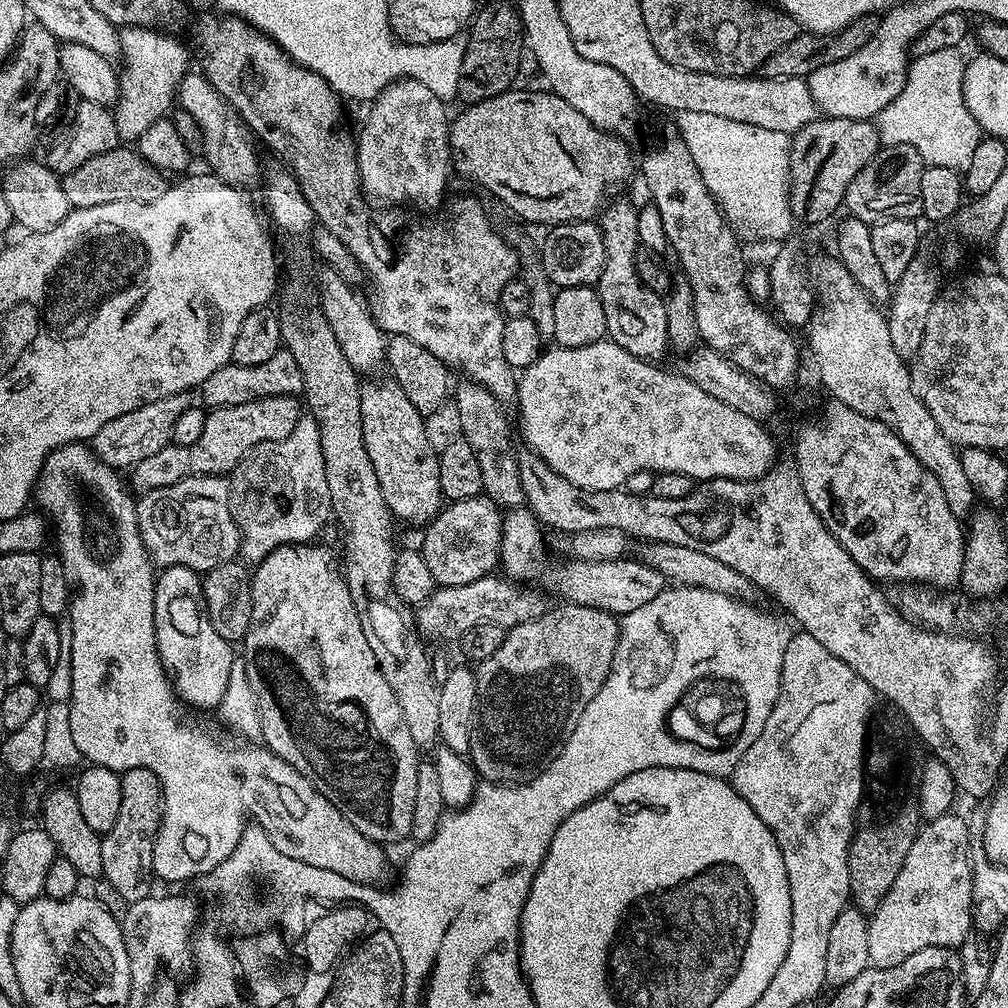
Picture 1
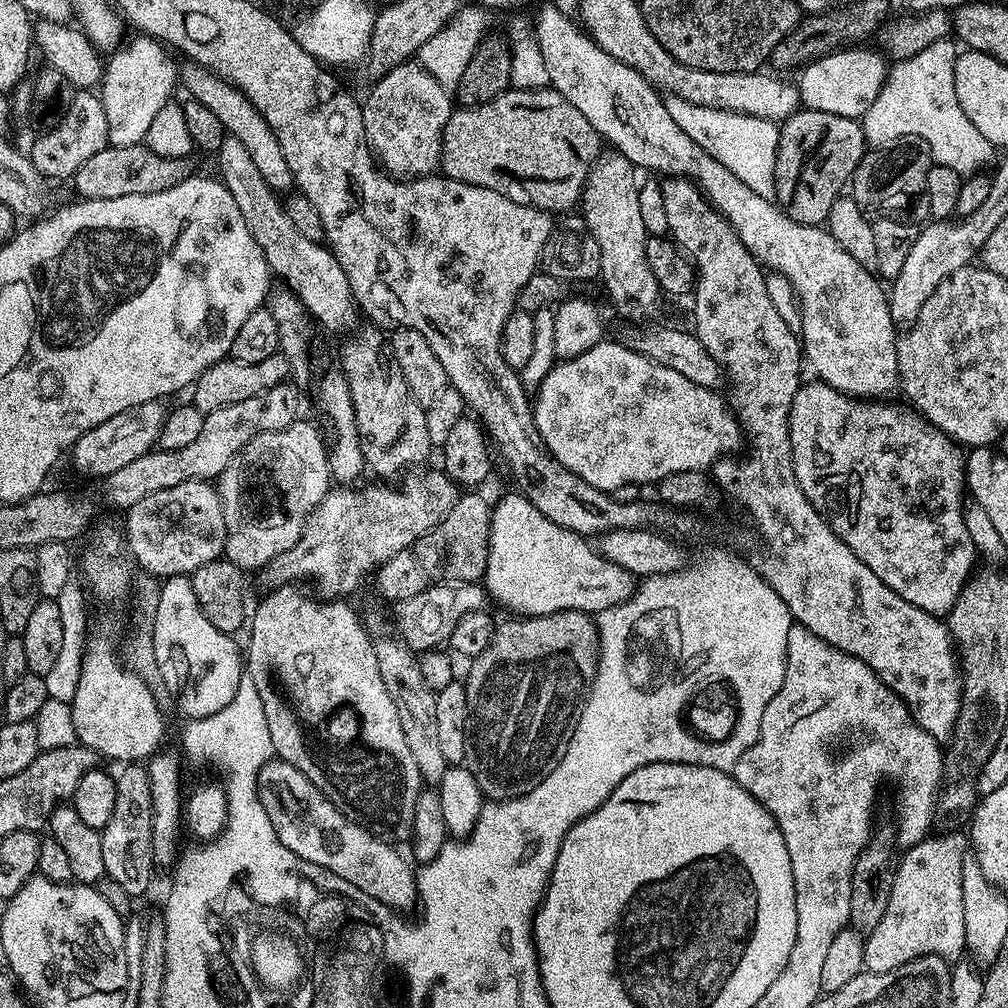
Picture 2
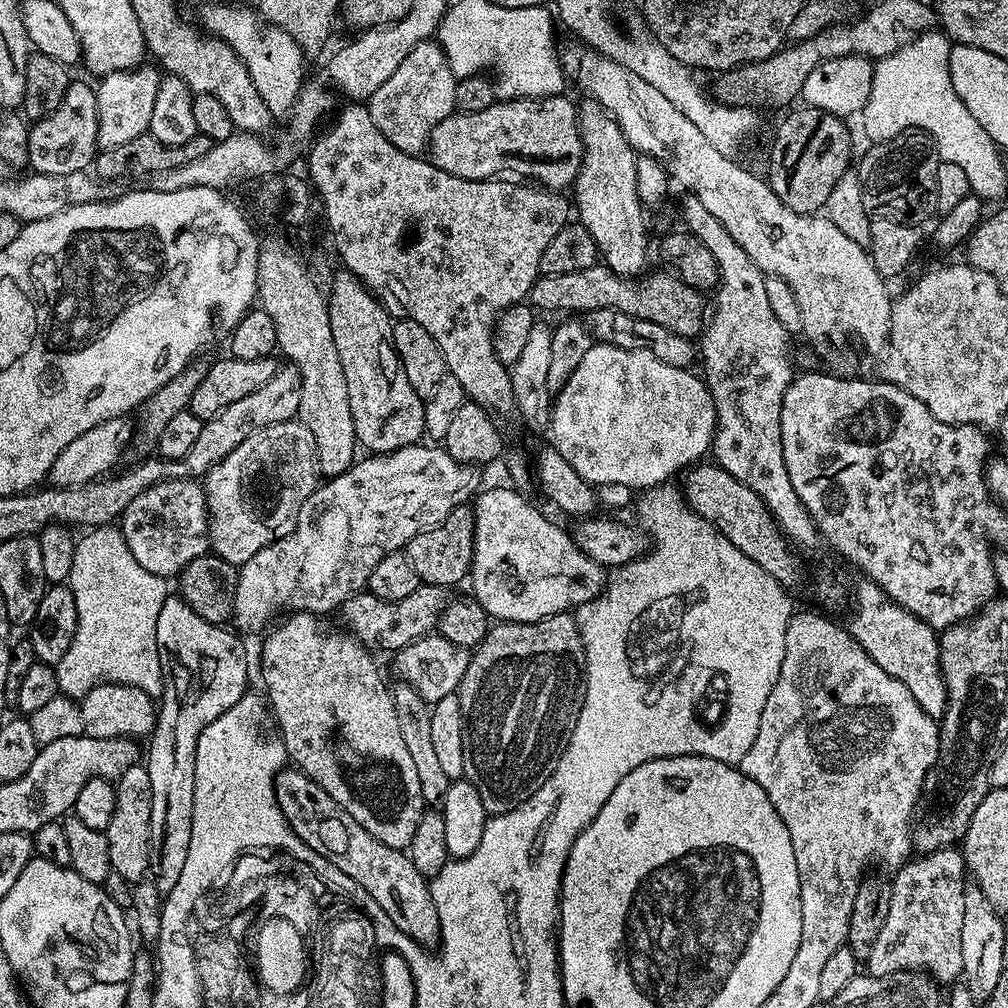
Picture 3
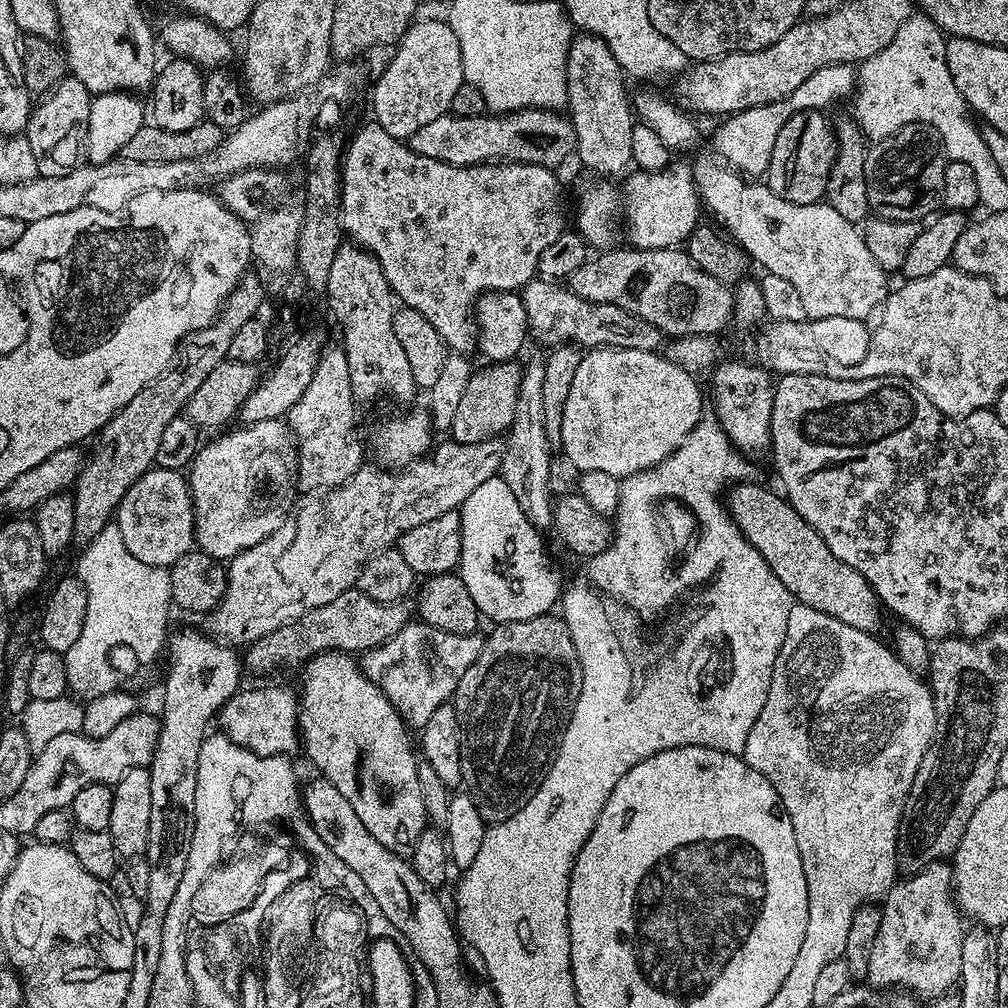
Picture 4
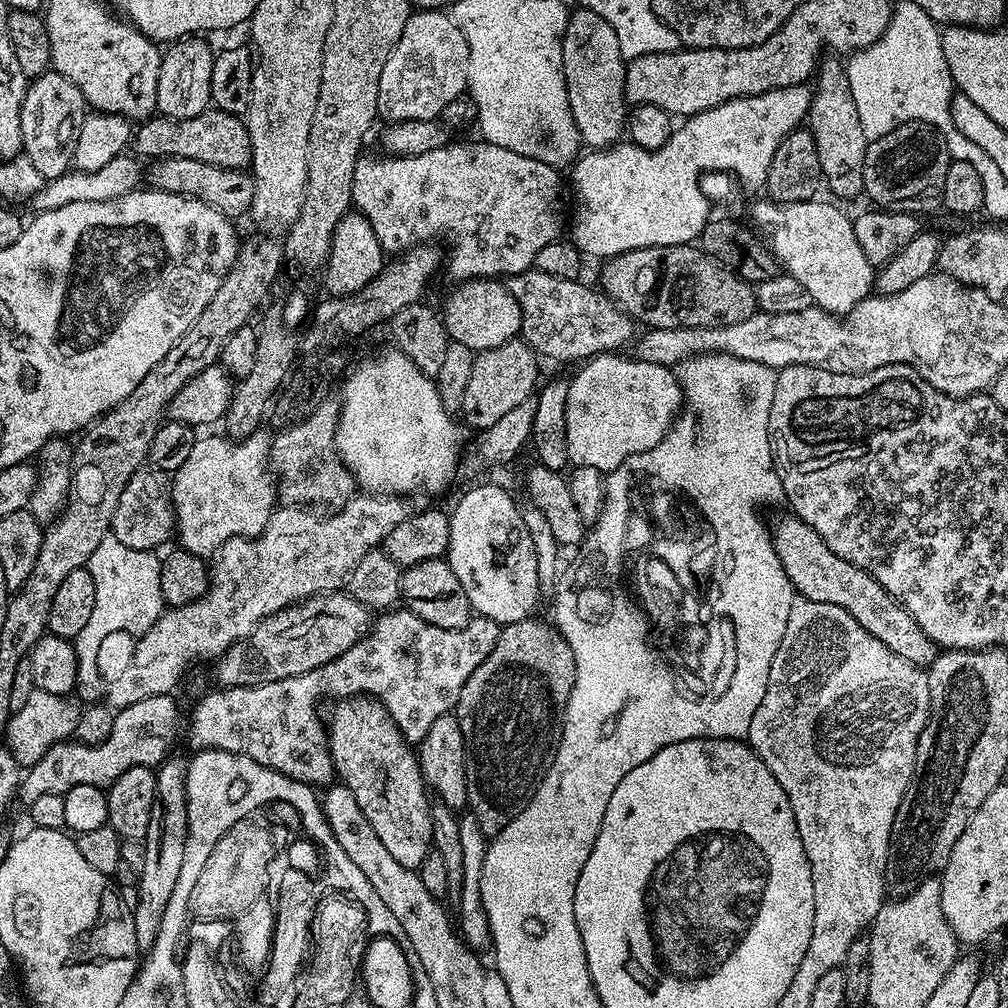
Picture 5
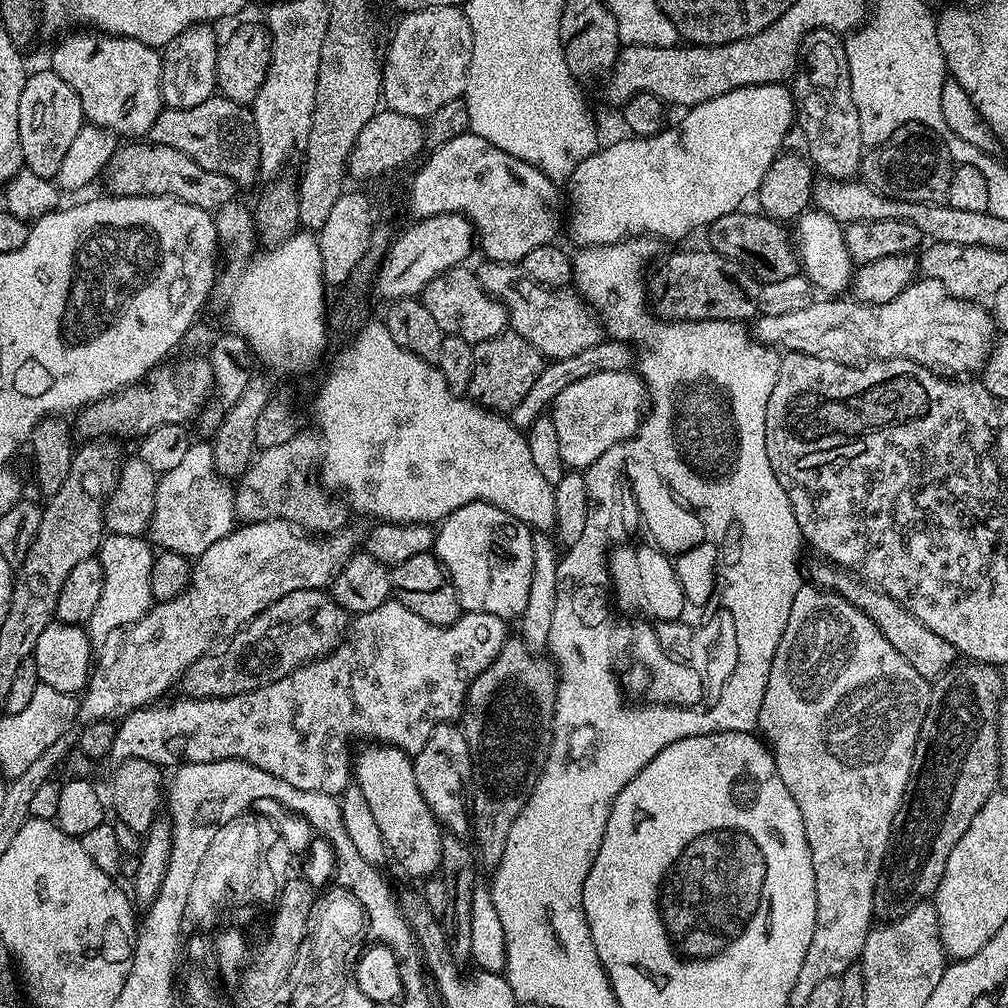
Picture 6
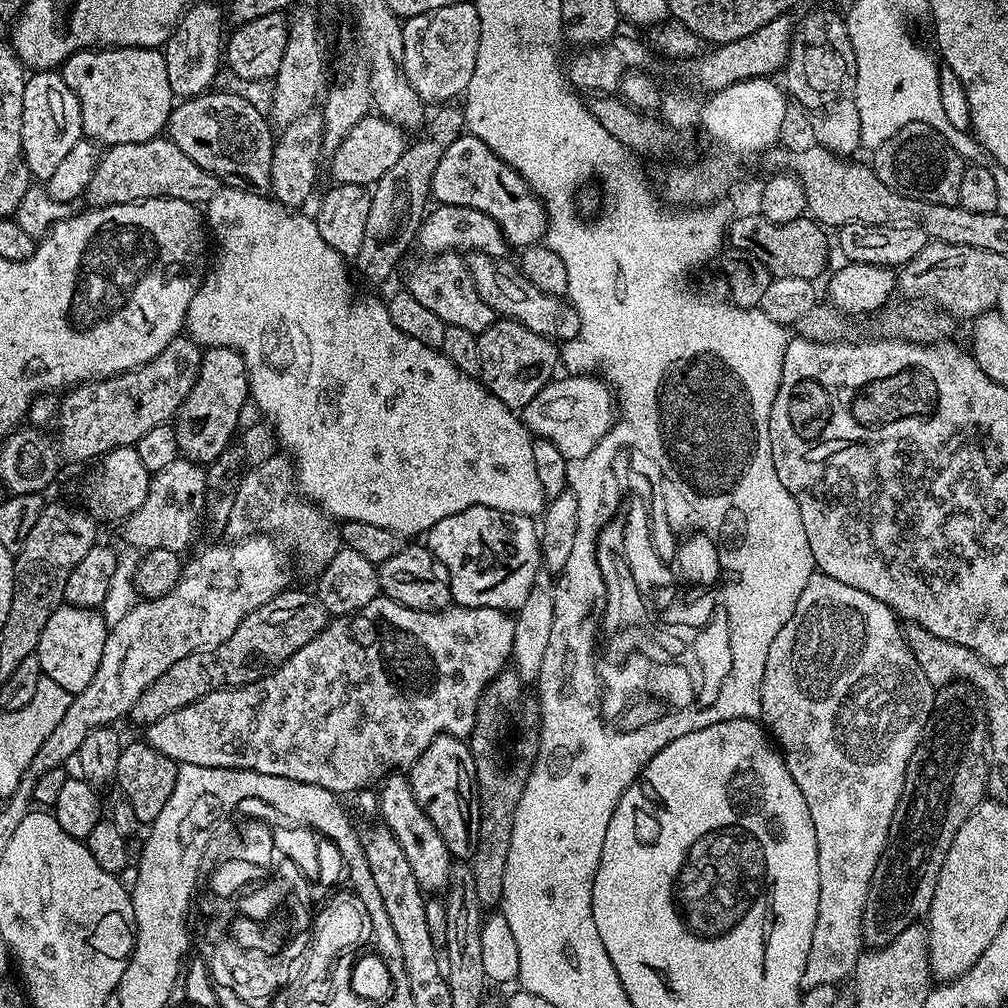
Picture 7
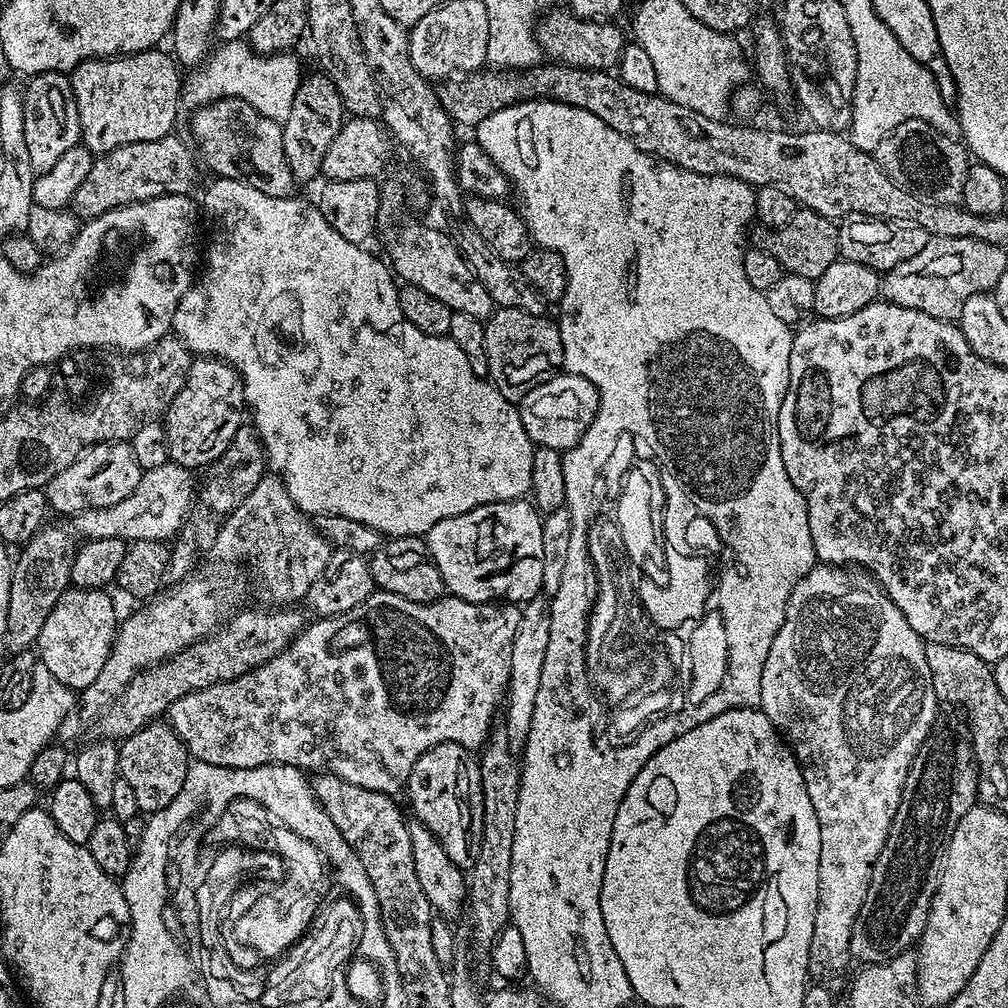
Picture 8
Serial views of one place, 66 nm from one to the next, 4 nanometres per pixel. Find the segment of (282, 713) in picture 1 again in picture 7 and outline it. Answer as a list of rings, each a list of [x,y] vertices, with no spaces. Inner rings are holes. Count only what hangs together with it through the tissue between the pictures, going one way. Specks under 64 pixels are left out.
[[[389,774],[383,777],[378,788],[379,808],[381,816],[379,819],[385,828],[391,830],[394,838],[398,838],[406,859],[410,862],[410,870],[414,870],[414,878],[418,878],[418,886],[425,890],[447,889],[451,881],[454,857],[450,854],[442,834],[438,834],[438,826],[434,826],[434,822],[430,822],[430,818],[426,818],[426,810],[422,810],[422,806],[418,806],[412,793],[411,779],[407,775]]]

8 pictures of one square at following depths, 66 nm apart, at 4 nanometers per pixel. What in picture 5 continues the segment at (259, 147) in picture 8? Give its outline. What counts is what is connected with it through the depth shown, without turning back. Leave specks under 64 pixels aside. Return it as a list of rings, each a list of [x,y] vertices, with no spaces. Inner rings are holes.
[[[215,106],[185,120],[167,120],[162,115],[153,115],[135,129],[131,147],[137,157],[149,156],[149,161],[152,162],[165,156],[181,156],[219,168],[241,170],[247,169],[252,163],[252,139],[248,133],[247,123],[241,117],[231,116],[229,112],[222,112]]]

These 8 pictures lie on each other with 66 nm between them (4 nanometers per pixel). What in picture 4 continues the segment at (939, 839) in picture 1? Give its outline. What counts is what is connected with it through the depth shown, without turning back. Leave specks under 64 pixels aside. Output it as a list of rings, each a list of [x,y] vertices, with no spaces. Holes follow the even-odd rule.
[[[951,863],[931,864],[920,872],[911,873],[893,884],[882,901],[882,926],[878,926],[878,938],[874,938],[867,983],[881,990],[911,990],[920,998],[935,998],[951,993],[960,979],[965,931],[962,913],[956,907]]]

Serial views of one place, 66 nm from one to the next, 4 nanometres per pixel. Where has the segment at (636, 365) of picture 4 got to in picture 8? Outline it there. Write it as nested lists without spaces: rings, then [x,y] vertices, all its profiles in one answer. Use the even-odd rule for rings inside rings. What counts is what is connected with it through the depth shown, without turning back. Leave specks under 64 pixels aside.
[[[557,374],[551,376],[546,382],[535,384],[525,396],[518,401],[522,426],[526,426],[526,434],[532,439],[533,445],[541,448],[553,448],[562,454],[570,448],[575,448],[577,442],[586,434],[586,430],[592,425],[592,420],[598,410],[600,395],[598,390],[584,376],[571,374]]]

